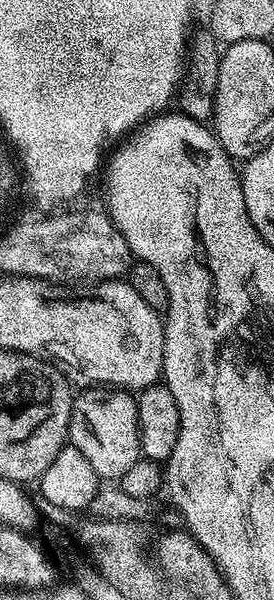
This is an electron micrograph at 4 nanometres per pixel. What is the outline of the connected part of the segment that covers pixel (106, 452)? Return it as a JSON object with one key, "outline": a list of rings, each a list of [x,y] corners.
{"outline":[[[85,388],[76,398],[79,404],[73,404],[75,418],[69,421],[67,438],[71,445],[83,452],[83,456],[87,456],[91,468],[98,474],[99,466],[115,468],[115,464],[119,464],[115,460],[125,460],[127,468],[138,462],[142,453],[136,397],[128,390]]]}

